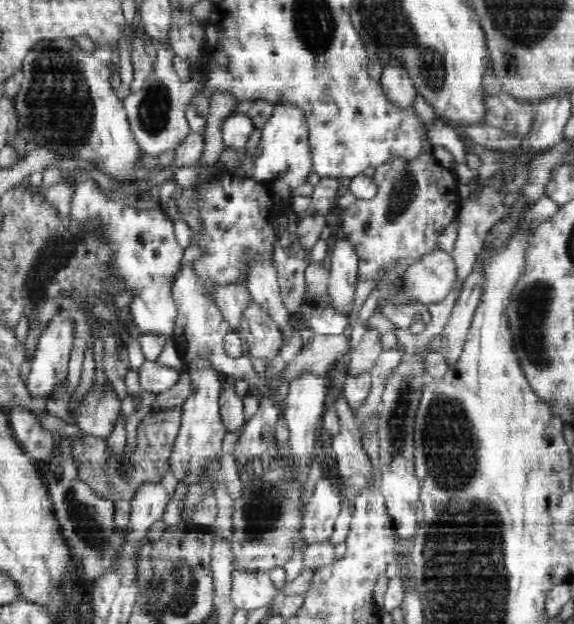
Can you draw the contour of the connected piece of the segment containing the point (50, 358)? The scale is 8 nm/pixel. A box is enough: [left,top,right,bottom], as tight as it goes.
[26,316,74,399]

